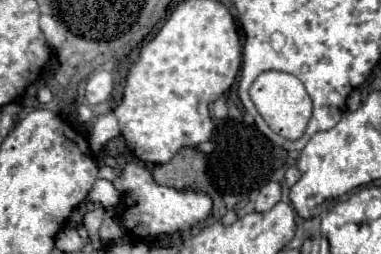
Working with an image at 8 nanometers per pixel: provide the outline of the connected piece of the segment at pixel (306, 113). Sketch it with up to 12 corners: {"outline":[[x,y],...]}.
{"outline":[[282,71],[260,73],[250,99],[274,133],[302,137],[312,102]]}

